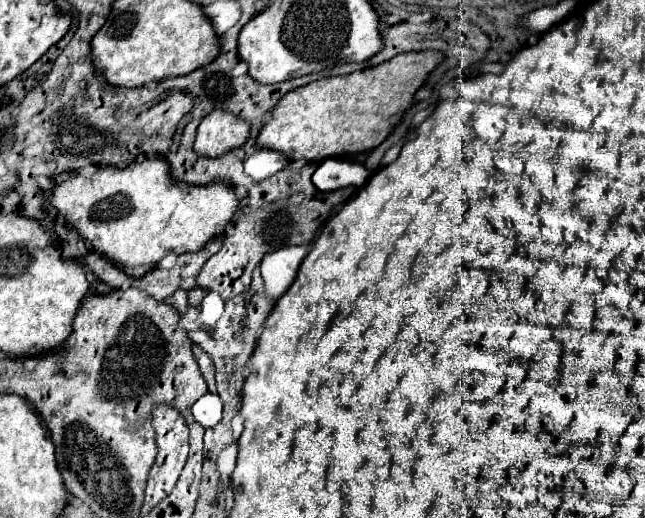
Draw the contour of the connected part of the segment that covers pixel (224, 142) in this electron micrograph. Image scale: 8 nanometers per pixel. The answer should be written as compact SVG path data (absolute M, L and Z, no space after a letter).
M214 110L198 126L194 150L200 156L218 158L222 154L228 154L230 150L242 148L248 138L250 138L250 122L230 112Z

